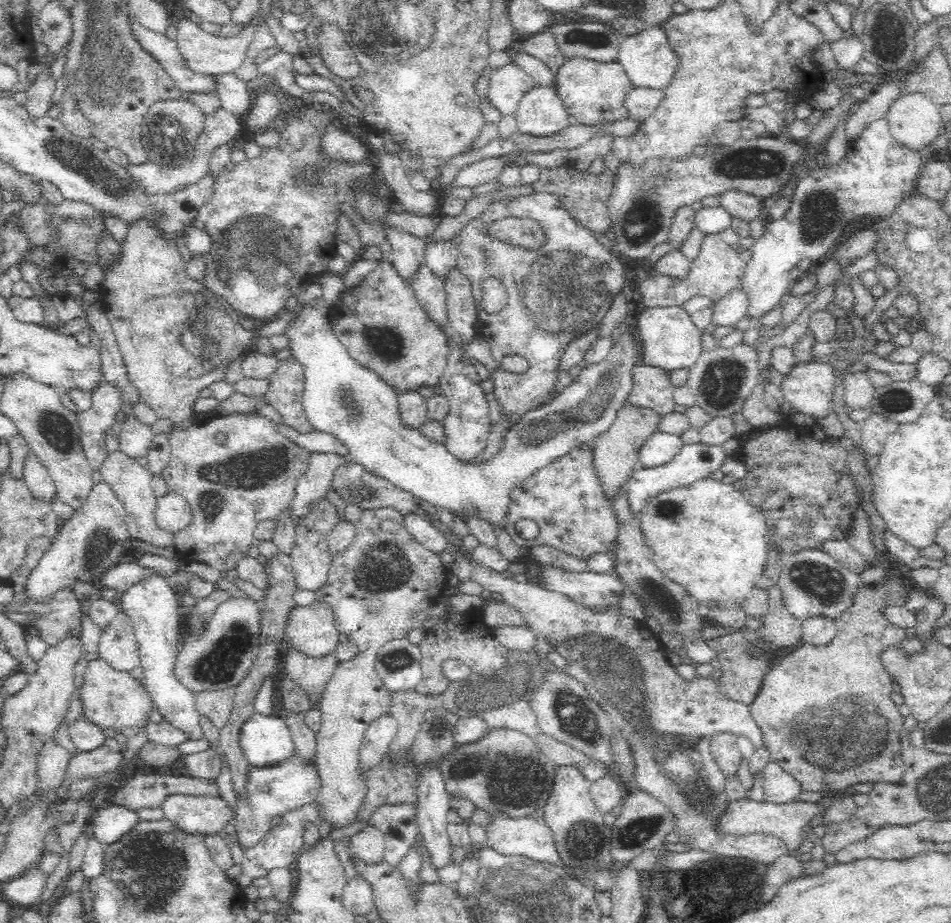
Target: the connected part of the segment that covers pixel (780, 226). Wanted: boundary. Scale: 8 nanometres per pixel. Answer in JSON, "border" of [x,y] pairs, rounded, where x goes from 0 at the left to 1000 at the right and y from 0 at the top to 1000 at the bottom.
{"border":[[[931,129],[917,132],[906,148],[892,158],[890,169],[882,178],[875,178],[872,173],[868,173],[871,178],[858,184],[851,184],[840,193],[832,206],[832,223],[824,237],[809,238],[809,242],[804,244],[804,252],[793,260],[793,264],[789,268],[791,277],[785,284],[778,312],[785,323],[783,342],[789,347],[800,346],[803,340],[814,336],[821,323],[831,316],[834,304],[830,295],[841,282],[851,280],[857,285],[868,282],[877,269],[879,260],[884,258],[892,245],[904,242],[907,235],[913,236],[912,234],[919,239],[934,235],[940,231],[941,225],[950,217],[964,210],[962,195],[974,176],[965,166],[953,164],[940,153],[935,141],[935,133]]]}

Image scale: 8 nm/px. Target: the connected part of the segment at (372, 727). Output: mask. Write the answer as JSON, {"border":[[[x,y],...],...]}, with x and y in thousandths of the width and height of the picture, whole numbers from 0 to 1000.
{"border":[[[409,771],[394,778],[388,784],[384,793],[383,802],[381,802],[381,808],[379,808],[379,831],[381,831],[381,836],[383,833],[392,831],[409,814],[410,806],[416,793],[419,793],[417,780]]]}

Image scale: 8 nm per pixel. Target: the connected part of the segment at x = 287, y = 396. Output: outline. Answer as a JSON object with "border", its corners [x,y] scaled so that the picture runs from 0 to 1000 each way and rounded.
{"border":[[[309,388],[292,392],[290,401],[281,407],[281,423],[277,433],[284,438],[297,453],[299,459],[318,470],[326,470],[331,464],[318,440],[321,407],[318,395]]]}

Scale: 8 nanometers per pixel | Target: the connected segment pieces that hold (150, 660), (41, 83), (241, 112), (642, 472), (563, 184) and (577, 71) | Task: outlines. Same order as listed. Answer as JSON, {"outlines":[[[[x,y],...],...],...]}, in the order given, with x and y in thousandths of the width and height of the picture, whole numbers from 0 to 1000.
{"outlines":[[[[161,618],[156,624],[147,625],[147,631],[141,631],[135,639],[126,642],[123,653],[125,660],[135,666],[140,675],[150,726],[149,737],[162,758],[166,772],[183,788],[196,792],[200,796],[200,802],[212,800],[213,793],[208,781],[210,775],[206,770],[204,753],[180,729],[190,697],[187,666],[190,651],[185,637],[177,635],[175,626]]],[[[53,68],[48,70],[48,75],[44,77],[40,85],[30,91],[27,96],[27,108],[23,113],[27,117],[27,122],[32,125],[32,129],[42,129],[49,125],[54,115],[55,105],[61,87],[55,85],[53,80]]],[[[246,80],[230,81],[230,108],[232,116],[246,127],[261,128],[266,121],[268,106],[257,87],[246,83]]],[[[730,480],[720,481],[702,499],[688,507],[668,507],[660,521],[657,522],[660,530],[660,543],[667,551],[667,556],[673,559],[676,544],[687,535],[709,529],[711,525],[725,525],[731,520],[747,517],[749,511],[755,510],[755,507],[768,496],[768,492],[757,483],[747,483],[742,481]]],[[[601,180],[593,182],[593,186],[583,186],[583,184],[568,183],[567,194],[557,200],[564,208],[574,208],[583,211],[597,228],[597,233],[608,242],[608,244],[620,249],[623,252],[636,254],[644,249],[644,236],[639,228],[639,216],[644,206],[644,186],[636,185],[629,190],[620,186],[611,189],[604,185]]],[[[608,62],[594,64],[593,69],[587,74],[585,85],[588,90],[586,103],[597,125],[606,128],[610,135],[625,138],[664,130],[657,109],[662,100],[667,99],[668,92],[649,65],[634,68]]]]}

